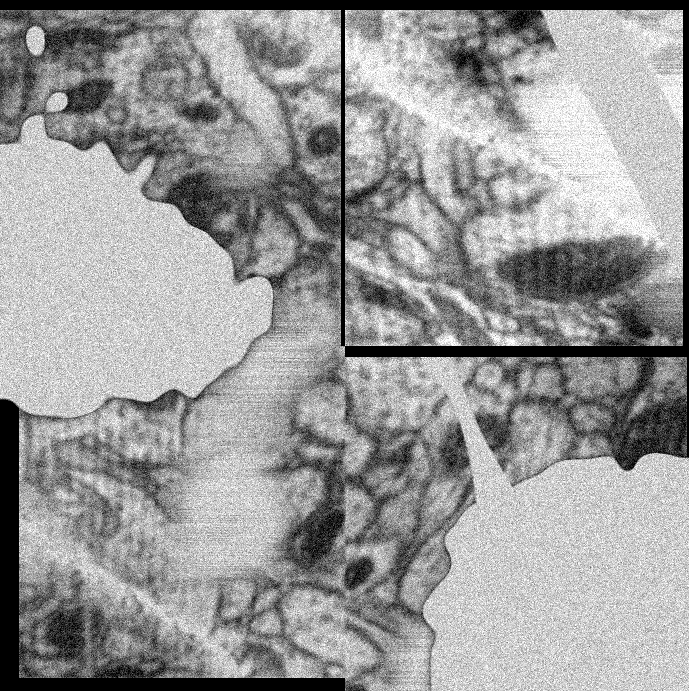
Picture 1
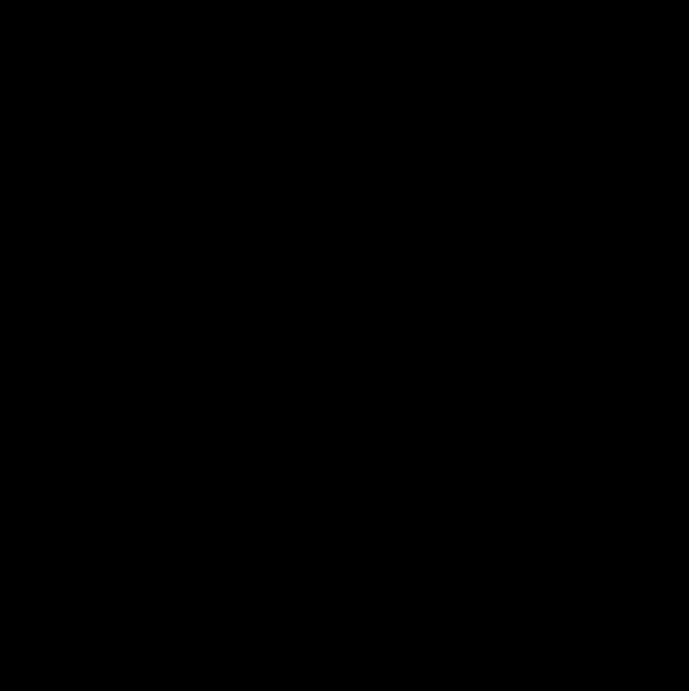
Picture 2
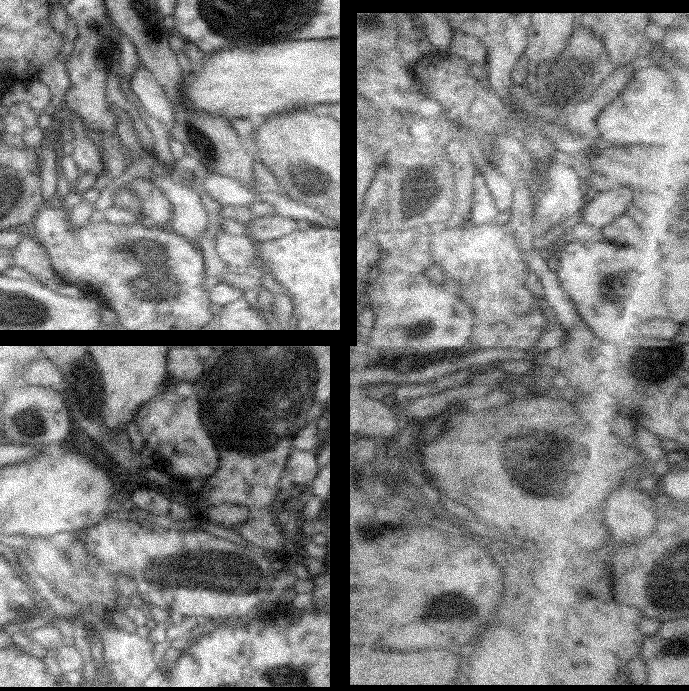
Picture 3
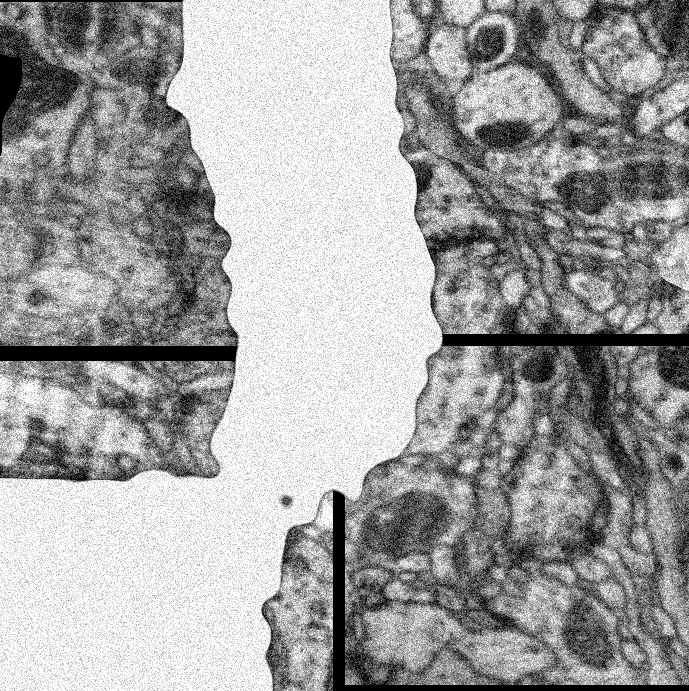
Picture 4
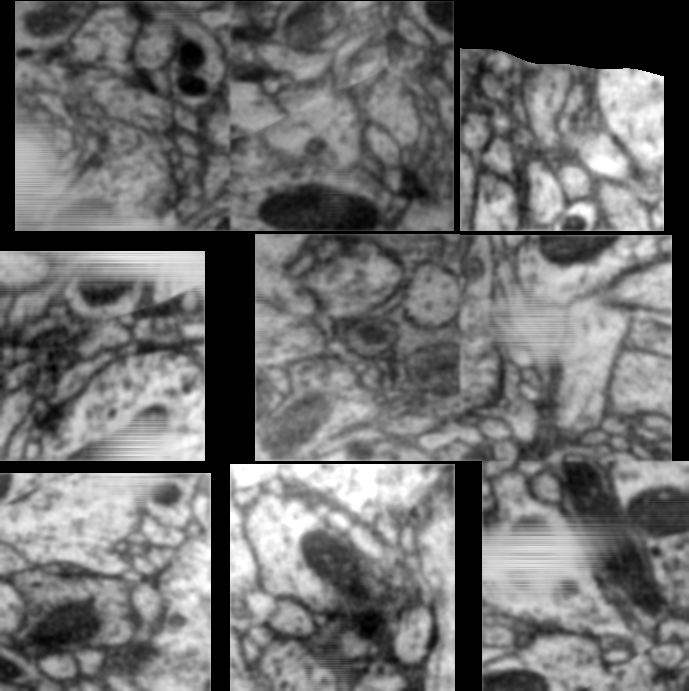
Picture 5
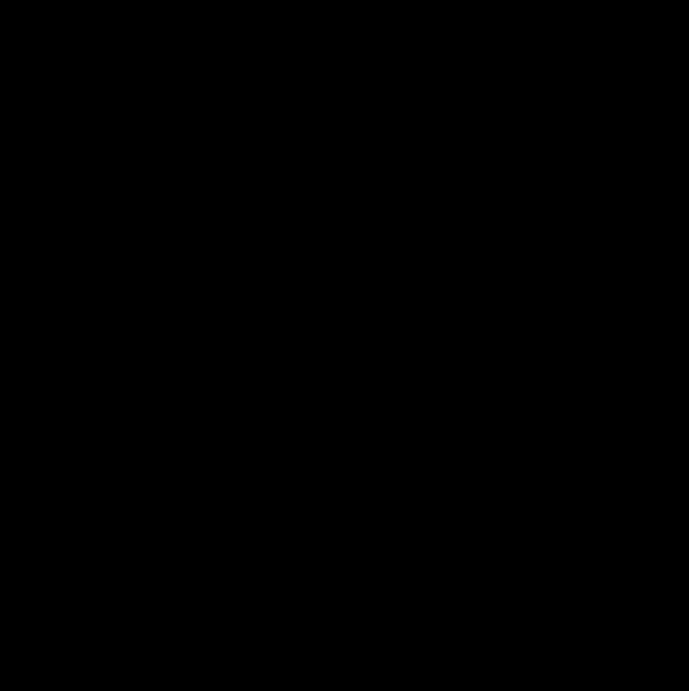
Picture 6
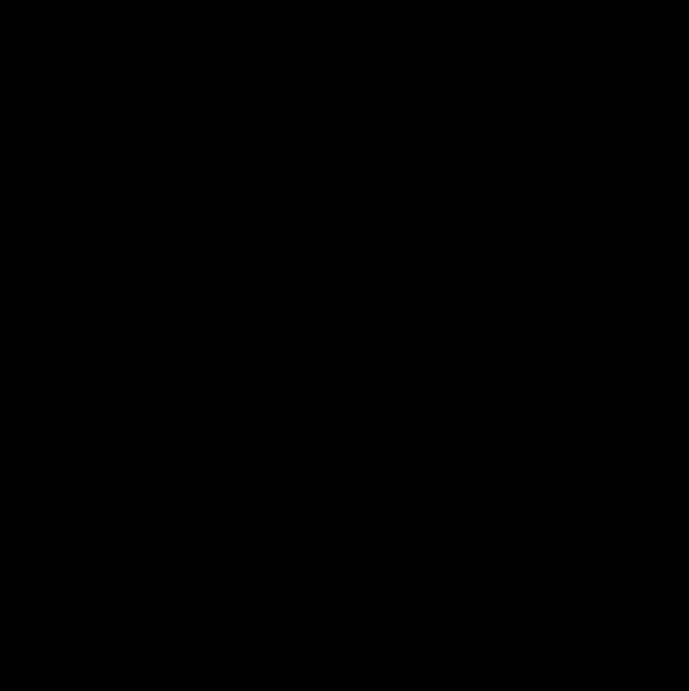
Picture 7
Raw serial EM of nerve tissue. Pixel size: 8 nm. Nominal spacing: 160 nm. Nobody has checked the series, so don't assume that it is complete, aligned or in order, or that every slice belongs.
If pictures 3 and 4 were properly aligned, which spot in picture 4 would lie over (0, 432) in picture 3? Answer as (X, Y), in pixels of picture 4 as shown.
(455, 61)

